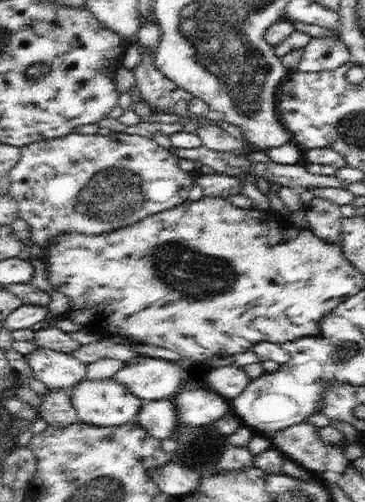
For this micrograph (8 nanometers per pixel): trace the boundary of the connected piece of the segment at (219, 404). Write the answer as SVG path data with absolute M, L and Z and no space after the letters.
M203 383L180 393L177 406L184 423L194 427L213 424L233 412L232 401Z

